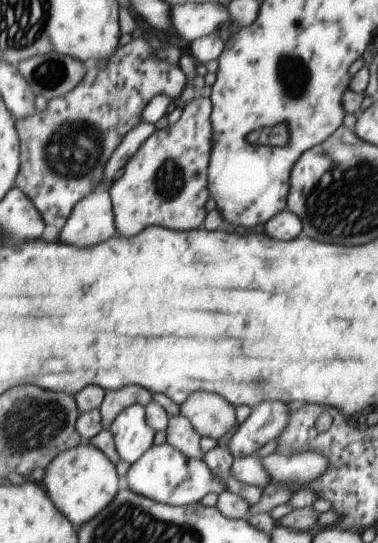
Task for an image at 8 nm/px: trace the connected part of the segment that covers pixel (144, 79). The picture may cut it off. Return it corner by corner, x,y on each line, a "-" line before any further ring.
143,38
127,40
127,44
118,48
107,62
104,69
91,68
83,81
67,95
49,100
43,111
18,120
22,140
22,170
19,171
16,186
34,200
35,207
46,220
47,228
57,229
59,233
69,221
75,206
103,184
107,163
122,145
127,133
143,122
143,107
147,101
155,95
175,99
185,87
185,75
179,66
155,59
153,47
149,47

